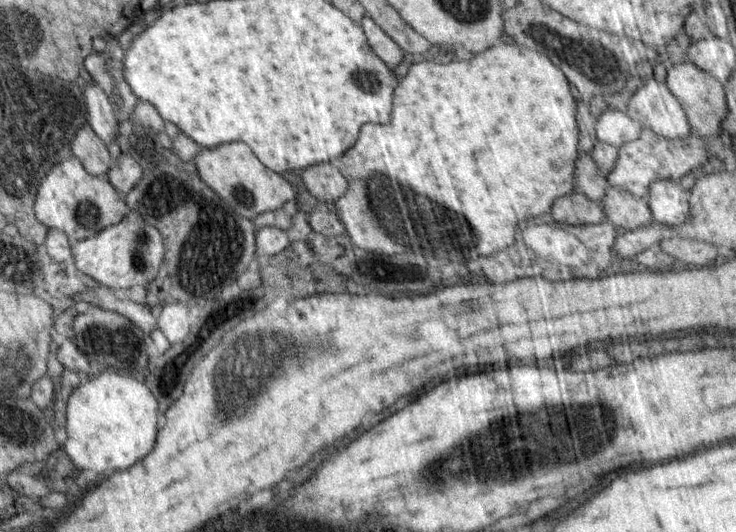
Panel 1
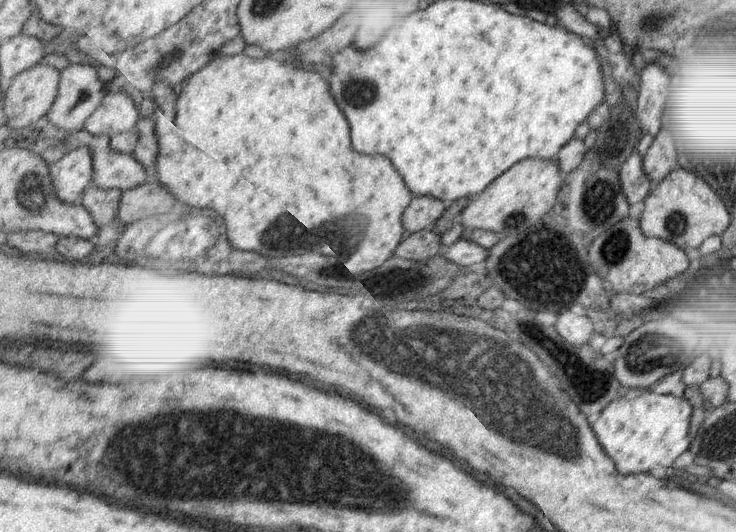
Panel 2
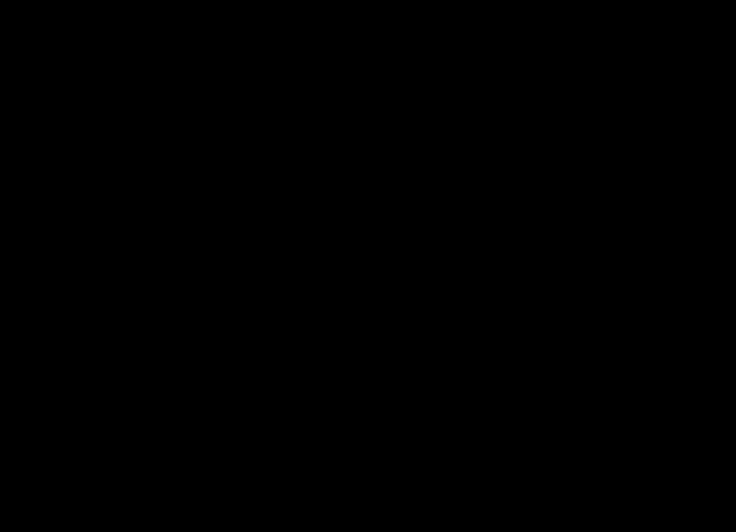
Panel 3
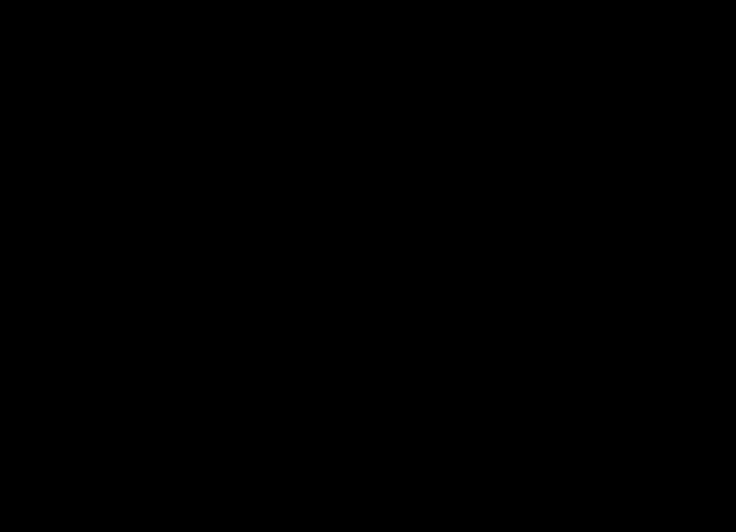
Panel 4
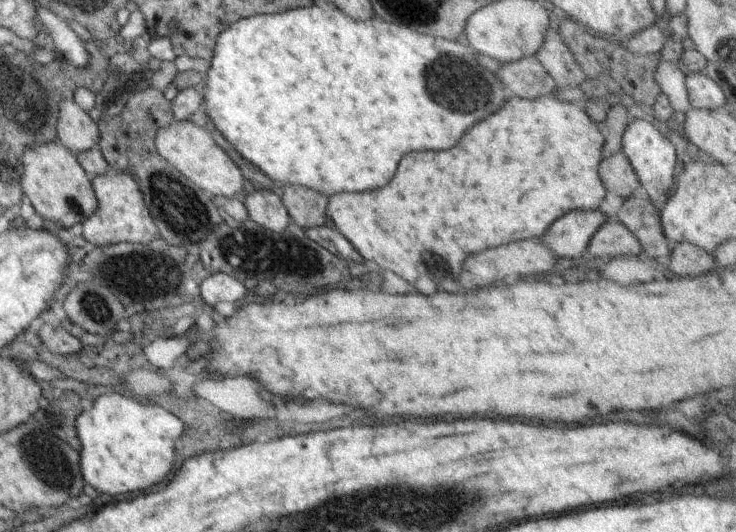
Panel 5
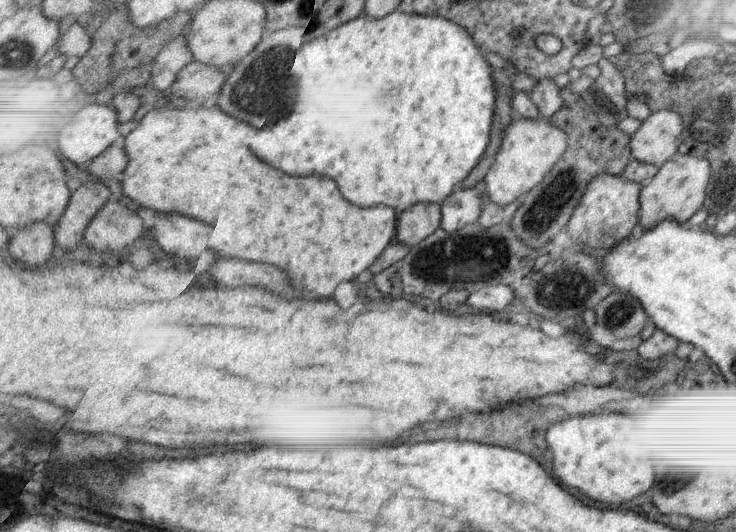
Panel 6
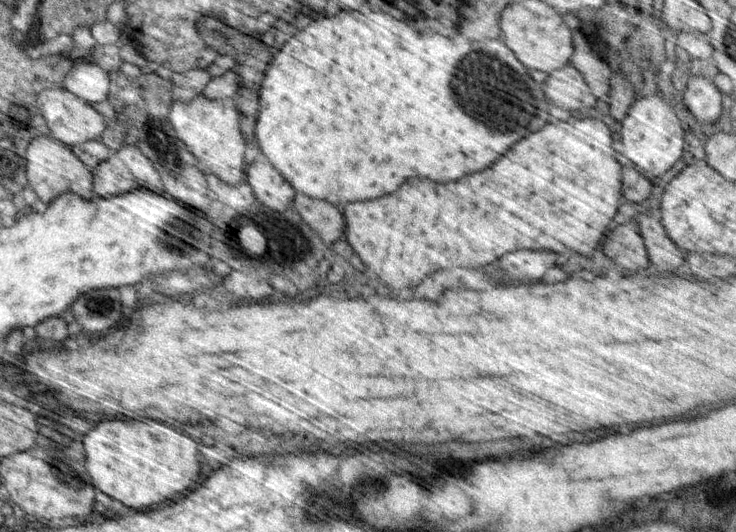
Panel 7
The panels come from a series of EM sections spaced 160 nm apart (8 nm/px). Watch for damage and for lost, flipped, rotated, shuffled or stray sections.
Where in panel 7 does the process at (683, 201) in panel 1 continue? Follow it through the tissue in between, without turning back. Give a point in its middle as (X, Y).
(653, 137)

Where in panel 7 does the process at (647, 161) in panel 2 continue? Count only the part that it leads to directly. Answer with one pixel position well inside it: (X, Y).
(72, 122)

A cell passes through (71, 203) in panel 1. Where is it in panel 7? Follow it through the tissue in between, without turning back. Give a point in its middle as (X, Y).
(52, 169)

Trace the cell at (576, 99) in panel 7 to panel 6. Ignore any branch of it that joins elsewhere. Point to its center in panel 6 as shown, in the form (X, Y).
(196, 83)

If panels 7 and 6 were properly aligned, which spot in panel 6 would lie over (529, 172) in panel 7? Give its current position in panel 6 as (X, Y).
(214, 158)

